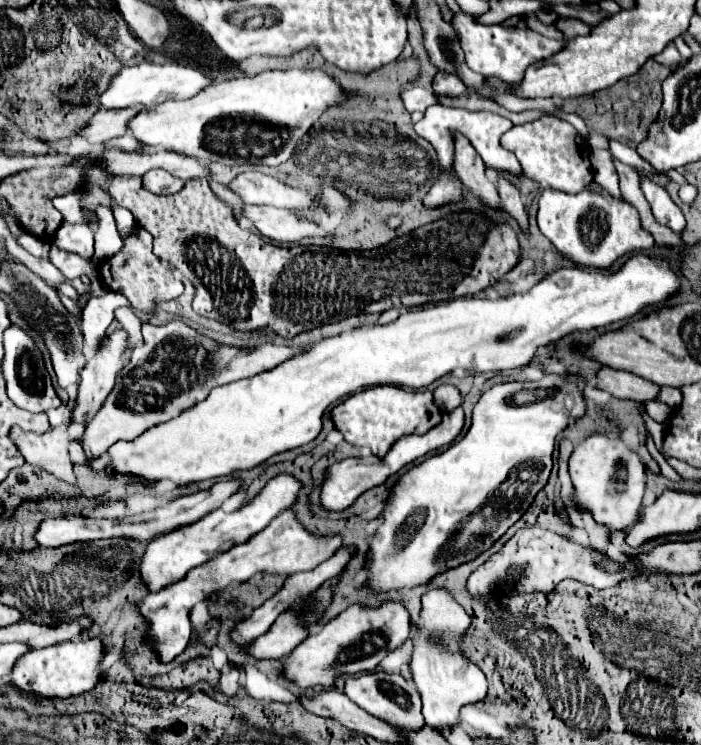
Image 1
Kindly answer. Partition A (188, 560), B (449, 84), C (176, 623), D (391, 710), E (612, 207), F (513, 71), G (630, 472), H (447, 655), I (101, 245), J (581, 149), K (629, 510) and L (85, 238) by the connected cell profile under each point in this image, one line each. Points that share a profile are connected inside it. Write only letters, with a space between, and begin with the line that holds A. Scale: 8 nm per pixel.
A
B
C
D
E
F
G K
H
I
J
L

